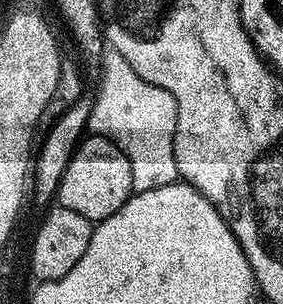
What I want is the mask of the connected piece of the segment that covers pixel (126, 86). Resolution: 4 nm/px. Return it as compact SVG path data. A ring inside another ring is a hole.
M110 52L102 59L98 95L93 95L88 130L91 135L109 138L128 156L132 164L132 184L135 194L152 188L164 188L179 181L174 155L174 129L178 123L178 105L168 92L148 84L124 60L124 56Z

